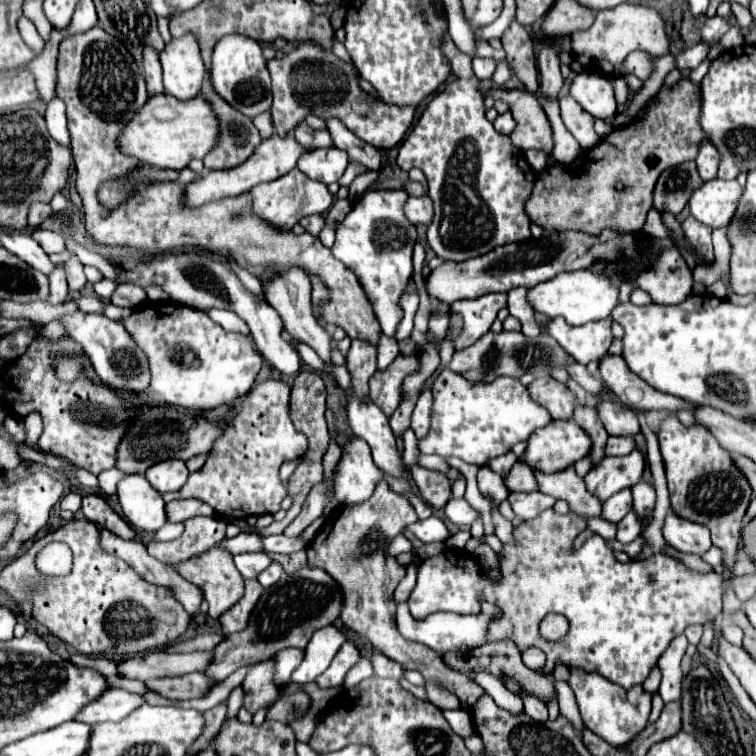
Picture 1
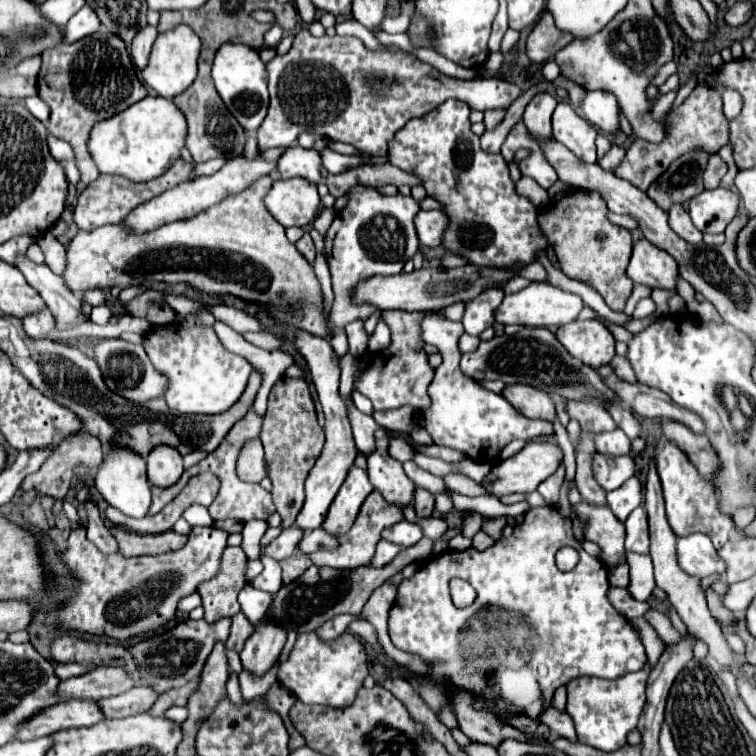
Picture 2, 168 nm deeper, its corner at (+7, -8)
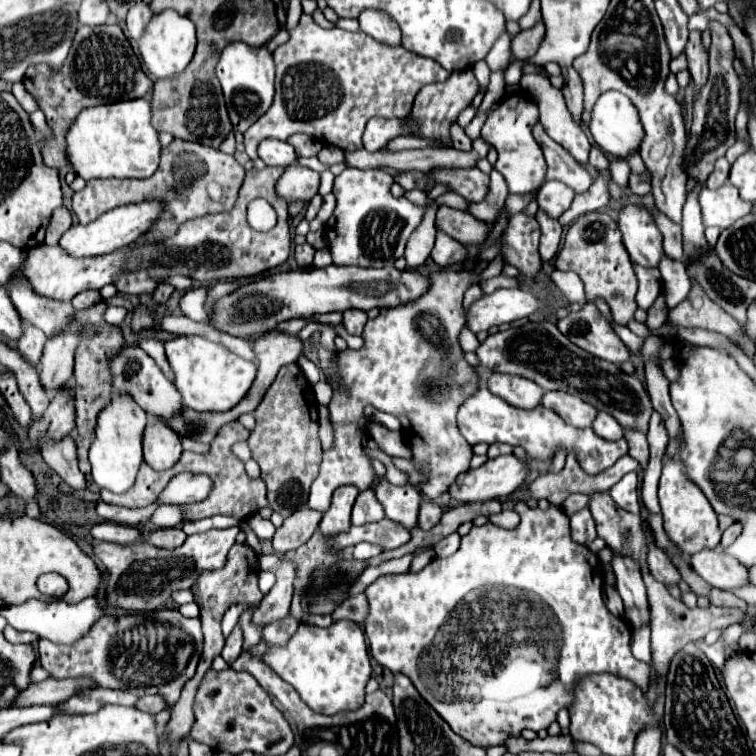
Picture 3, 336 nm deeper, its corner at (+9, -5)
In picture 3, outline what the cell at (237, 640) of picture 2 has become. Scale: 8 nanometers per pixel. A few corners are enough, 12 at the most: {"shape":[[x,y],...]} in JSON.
{"shape":[[240,627],[226,639],[222,657],[232,665],[242,653]]}

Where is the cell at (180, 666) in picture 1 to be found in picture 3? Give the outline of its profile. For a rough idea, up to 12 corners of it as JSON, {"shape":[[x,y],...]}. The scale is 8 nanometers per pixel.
{"shape":[[40,681],[16,695],[12,707],[56,705],[92,681]]}

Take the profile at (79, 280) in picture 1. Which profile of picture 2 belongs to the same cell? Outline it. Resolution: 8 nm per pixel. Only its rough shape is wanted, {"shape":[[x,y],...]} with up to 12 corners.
{"shape":[[48,232],[38,238],[52,272],[66,270],[66,248]]}

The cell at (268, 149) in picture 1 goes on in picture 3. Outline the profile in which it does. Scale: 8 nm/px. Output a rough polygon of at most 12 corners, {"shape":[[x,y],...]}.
{"shape":[[160,201],[116,207],[74,225],[58,245],[98,257],[130,245],[162,213]]}

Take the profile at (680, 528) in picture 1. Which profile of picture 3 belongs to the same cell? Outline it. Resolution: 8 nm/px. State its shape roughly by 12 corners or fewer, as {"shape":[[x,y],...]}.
{"shape":[[704,549],[688,563],[716,589],[750,583],[748,567]]}

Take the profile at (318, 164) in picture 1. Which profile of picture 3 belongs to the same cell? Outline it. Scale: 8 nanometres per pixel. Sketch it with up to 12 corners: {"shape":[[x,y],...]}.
{"shape":[[280,139],[258,145],[258,157],[270,167],[296,163],[294,147]]}

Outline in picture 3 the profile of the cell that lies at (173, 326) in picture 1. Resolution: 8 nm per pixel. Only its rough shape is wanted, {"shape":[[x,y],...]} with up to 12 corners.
{"shape":[[200,335],[166,341],[188,409],[228,411],[256,363]]}

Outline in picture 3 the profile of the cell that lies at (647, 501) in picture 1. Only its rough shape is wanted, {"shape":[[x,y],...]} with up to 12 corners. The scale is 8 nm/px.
{"shape":[[648,543],[648,569],[664,585],[678,585],[680,573],[666,553]]}

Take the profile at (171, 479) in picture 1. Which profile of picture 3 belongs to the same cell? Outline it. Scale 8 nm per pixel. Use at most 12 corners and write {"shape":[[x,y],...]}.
{"shape":[[164,421],[144,429],[144,461],[170,469],[182,453],[180,435]]}

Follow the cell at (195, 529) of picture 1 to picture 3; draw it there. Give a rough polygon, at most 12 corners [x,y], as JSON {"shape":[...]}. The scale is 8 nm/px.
{"shape":[[240,527],[172,551],[104,541],[108,607],[164,609],[204,569],[224,567]]}

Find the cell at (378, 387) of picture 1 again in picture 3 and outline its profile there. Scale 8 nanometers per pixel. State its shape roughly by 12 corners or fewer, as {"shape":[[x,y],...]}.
{"shape":[[504,265],[430,273],[336,351],[334,425],[396,415],[428,499],[470,467],[458,407],[482,387],[462,299]]}

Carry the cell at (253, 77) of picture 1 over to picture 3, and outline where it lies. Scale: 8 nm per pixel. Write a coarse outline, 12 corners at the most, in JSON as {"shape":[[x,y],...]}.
{"shape":[[232,43],[220,79],[230,121],[244,133],[274,101],[266,47]]}

